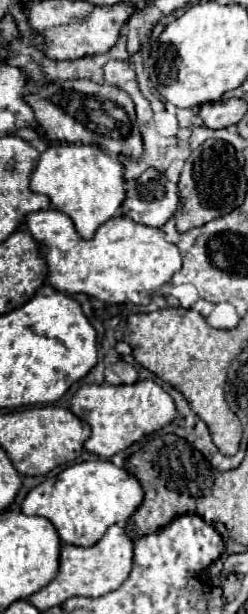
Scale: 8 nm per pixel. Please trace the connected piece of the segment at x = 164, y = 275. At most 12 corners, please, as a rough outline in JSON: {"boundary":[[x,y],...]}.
{"boundary":[[61,210],[25,218],[47,282],[149,304],[181,254],[127,216],[83,240]]}

